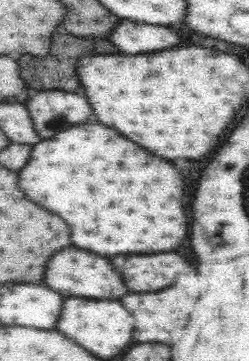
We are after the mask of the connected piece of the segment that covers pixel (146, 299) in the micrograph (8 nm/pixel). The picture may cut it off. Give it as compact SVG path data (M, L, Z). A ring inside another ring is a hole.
M186 261L186 266L180 274L176 274L174 284L160 292L152 294L126 294L120 298L124 308L132 314L134 326L132 330L138 334L132 334L132 342L162 342L162 344L172 344L176 342L174 336L178 336L180 328L184 326L182 322L188 318L192 312L194 304L198 302L198 292L200 292L200 278L194 263Z

